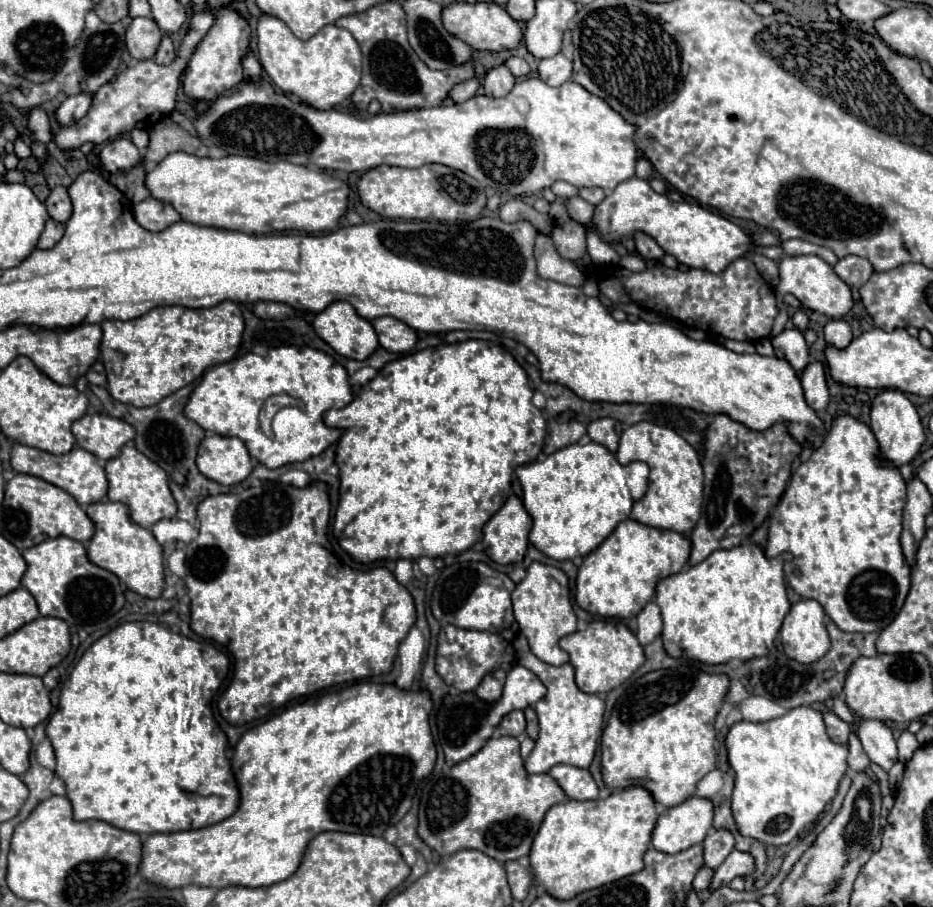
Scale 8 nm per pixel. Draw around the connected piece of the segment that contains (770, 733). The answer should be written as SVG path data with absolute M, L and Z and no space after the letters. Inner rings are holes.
M797 706L785 716L753 724L737 722L727 734L727 752L729 762L735 772L735 790L733 790L733 816L741 834L757 838L763 844L781 846L793 842L807 826L811 826L825 806L831 804L839 790L839 782L847 774L847 744L833 742L825 732L823 714L811 706Z

